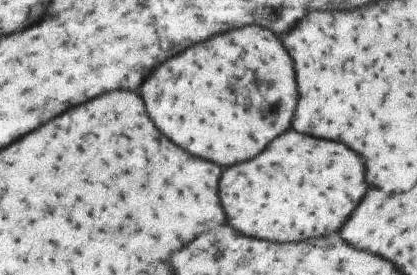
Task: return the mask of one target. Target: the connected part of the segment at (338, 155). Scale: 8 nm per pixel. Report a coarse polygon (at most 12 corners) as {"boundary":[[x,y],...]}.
{"boundary":[[293,129],[225,169],[247,237],[341,231],[367,195],[349,147]]}

